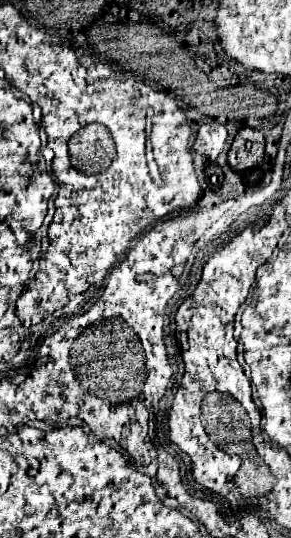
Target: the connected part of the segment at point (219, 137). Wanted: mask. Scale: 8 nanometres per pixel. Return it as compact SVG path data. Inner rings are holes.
M216 121L206 123L198 129L192 151L204 155L208 161L216 161L216 157L220 155L222 147L226 143L226 137L228 137L228 133L226 133L224 125L216 123Z

